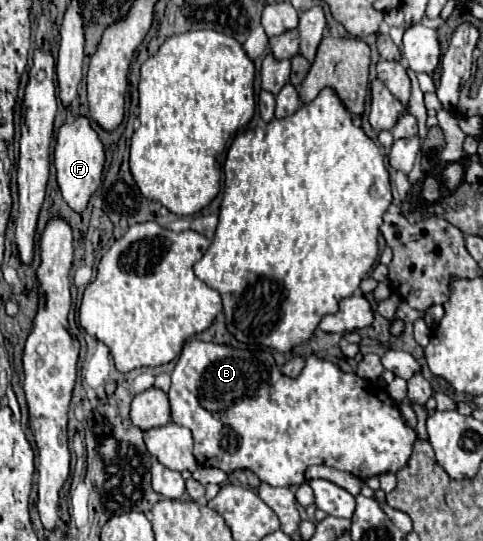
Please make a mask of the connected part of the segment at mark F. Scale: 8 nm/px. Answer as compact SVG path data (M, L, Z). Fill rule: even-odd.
M74 117L72 123L64 123L56 135L56 149L54 149L54 167L62 197L74 211L84 211L88 205L90 195L102 183L102 169L104 169L104 145L98 133L92 129L88 117Z

